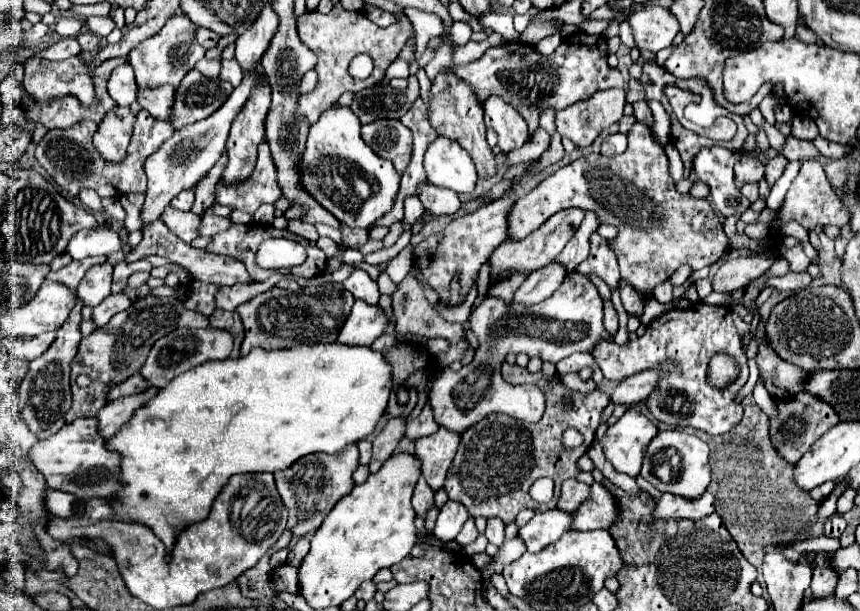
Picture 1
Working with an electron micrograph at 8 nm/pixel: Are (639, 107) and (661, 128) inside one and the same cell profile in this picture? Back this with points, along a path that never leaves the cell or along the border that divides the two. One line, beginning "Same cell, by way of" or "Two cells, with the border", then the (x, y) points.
Two cells, with the border (645, 100), (648, 103), (650, 110), (652, 110), (652, 114), (654, 115), (654, 125), (651, 127)

